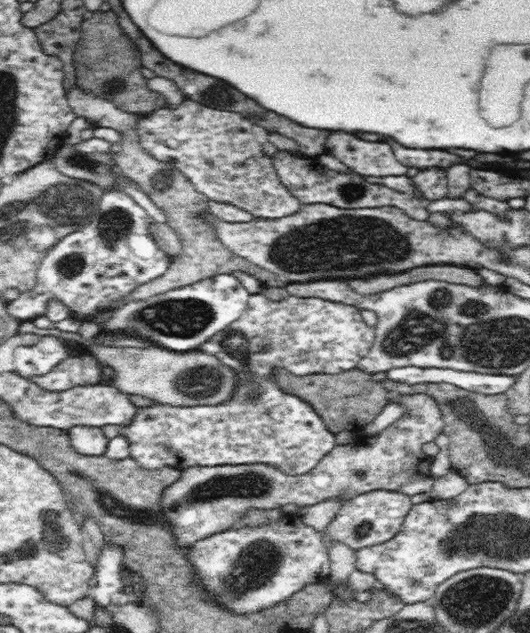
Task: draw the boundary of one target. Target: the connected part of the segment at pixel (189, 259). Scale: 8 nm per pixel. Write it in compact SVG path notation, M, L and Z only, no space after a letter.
M73 87L69 91L69 107L81 117L89 117L93 119L93 125L97 127L111 127L111 129L117 129L121 131L121 151L113 155L115 163L119 165L121 173L125 179L129 179L131 183L139 185L139 191L143 191L145 195L149 195L157 207L165 209L165 213L169 215L169 221L167 225L171 229L177 231L181 243L183 243L183 253L169 265L169 269L157 277L157 279L151 279L149 283L141 283L135 291L131 291L129 295L125 295L125 299L117 299L113 301L113 307L107 307L107 309L101 309L97 311L97 315L91 315L89 321L97 323L97 325L103 325L107 323L109 319L115 317L117 309L131 303L131 301L145 301L149 297L155 297L155 295L161 295L161 293L167 293L171 289L179 289L179 287L187 287L189 283L193 281L199 281L199 279L207 279L207 277L215 277L215 275L233 275L233 271L243 271L243 273L249 273L253 277L257 277L263 285L269 285L269 287L283 287L287 285L287 281L281 279L281 275L275 275L263 267L257 267L255 263L251 263L249 259L243 259L243 257L237 257L233 255L215 235L213 229L209 229L209 225L205 225L201 221L201 213L209 207L209 197L199 193L193 183L181 173L177 171L171 163L163 163L163 161L157 161L149 155L149 151L145 151L139 143L139 135L137 135L137 121L141 119L141 115L133 115L133 113L125 113L125 111L119 111L115 107L115 103L111 101L103 101L101 97L95 97L95 95L85 95L81 93L77 87Z

